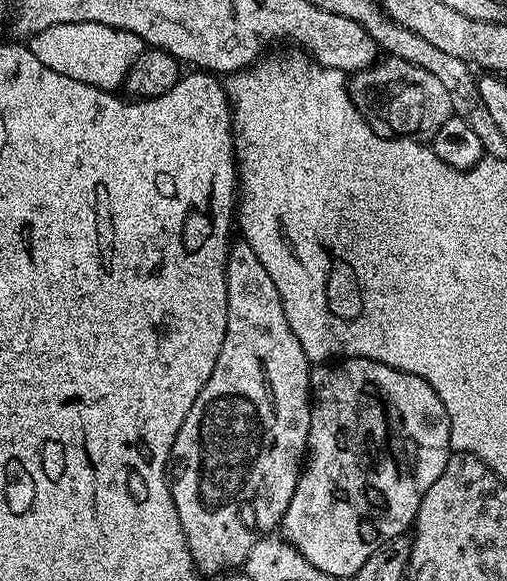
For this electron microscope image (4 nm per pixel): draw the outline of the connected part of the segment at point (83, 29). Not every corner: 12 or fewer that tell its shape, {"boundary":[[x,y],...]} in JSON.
{"boundary":[[93,21],[44,32],[50,71],[76,69],[78,83],[116,91],[146,46],[108,37]]}

